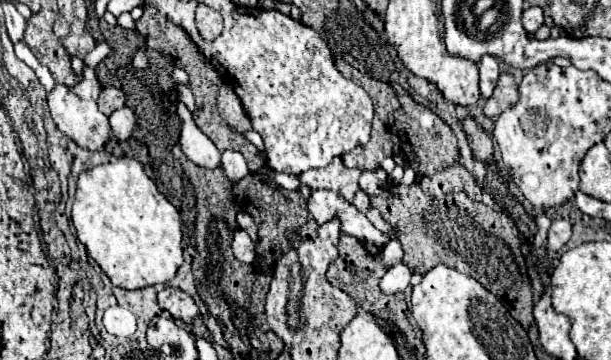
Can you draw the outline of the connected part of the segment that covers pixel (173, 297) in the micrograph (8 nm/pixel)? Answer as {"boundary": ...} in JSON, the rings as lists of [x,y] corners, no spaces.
{"boundary":[[[162,287],[158,291],[158,305],[160,309],[166,309],[174,319],[182,319],[188,325],[194,323],[194,319],[200,315],[194,299],[174,287]]]}

